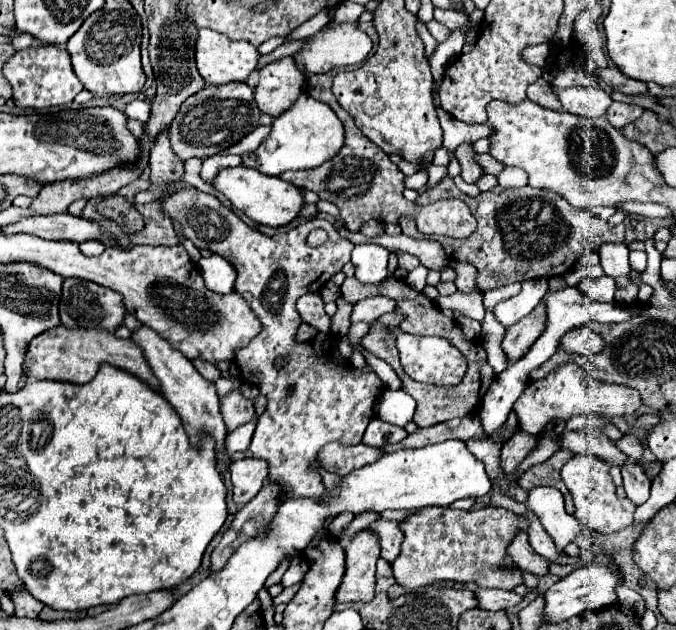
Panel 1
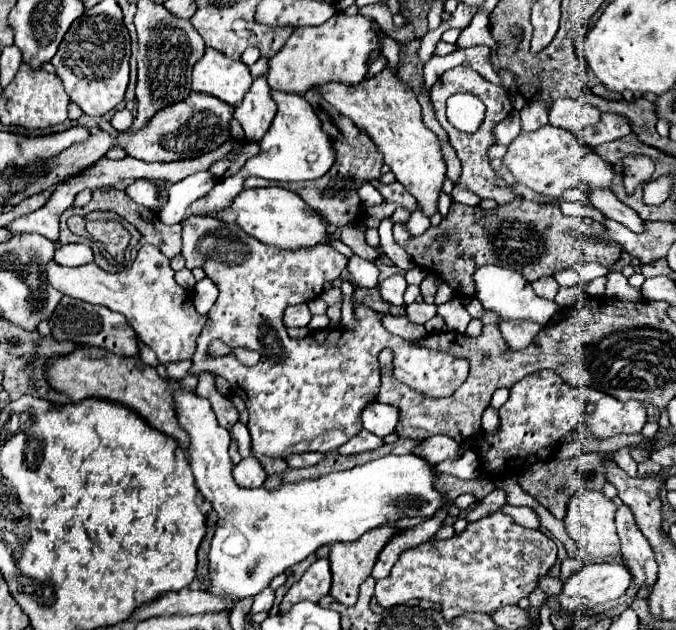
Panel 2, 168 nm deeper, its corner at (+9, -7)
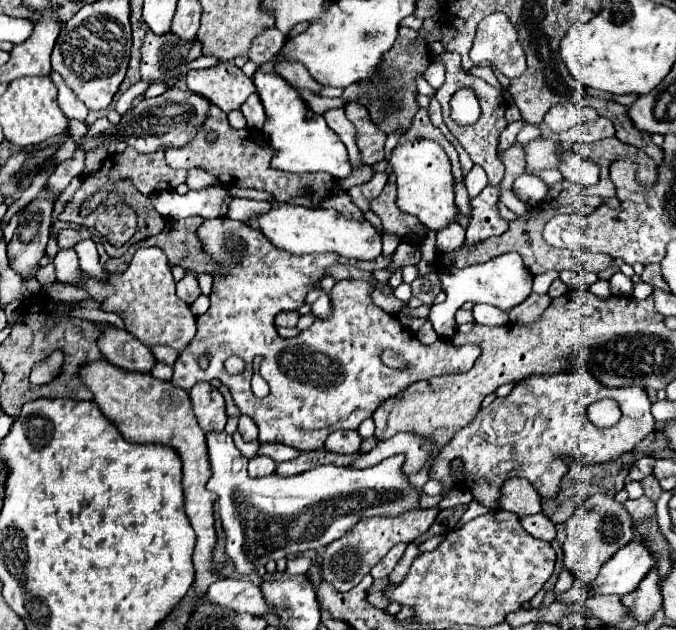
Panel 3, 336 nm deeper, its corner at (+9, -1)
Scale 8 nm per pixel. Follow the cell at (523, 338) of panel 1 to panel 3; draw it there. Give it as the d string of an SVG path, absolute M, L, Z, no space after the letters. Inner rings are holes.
M533 292L525 302L521 302L519 306L515 306L509 312L509 320L525 324L525 326L531 322L537 322L549 304L551 304L551 296L547 296L547 294L541 296L541 294Z

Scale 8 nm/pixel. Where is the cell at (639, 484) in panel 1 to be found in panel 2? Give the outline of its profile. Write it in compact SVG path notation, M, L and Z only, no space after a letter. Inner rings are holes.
M621 506L615 516L617 534L621 538L621 558L633 572L633 582L637 588L651 588L657 580L657 564L651 546L643 540L643 534L635 528L631 520L631 510Z

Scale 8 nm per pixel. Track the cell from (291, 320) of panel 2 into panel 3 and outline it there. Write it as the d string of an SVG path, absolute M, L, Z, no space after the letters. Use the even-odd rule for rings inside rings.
M291 310L291 312L279 312L275 316L275 324L277 326L295 326L299 322L299 312Z

